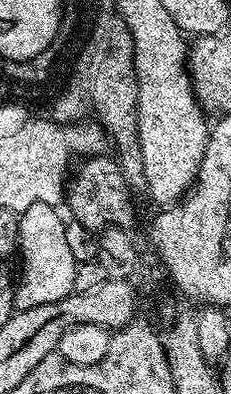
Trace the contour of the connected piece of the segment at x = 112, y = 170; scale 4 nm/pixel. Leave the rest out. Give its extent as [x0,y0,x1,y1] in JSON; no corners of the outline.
[67,156,137,232]

